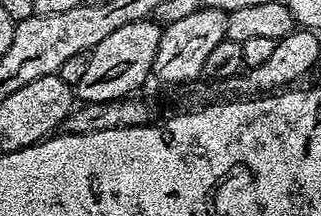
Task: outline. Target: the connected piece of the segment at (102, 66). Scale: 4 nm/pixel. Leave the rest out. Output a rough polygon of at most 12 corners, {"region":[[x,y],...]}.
{"region":[[123,23],[88,50],[82,102],[120,101],[150,80],[162,26]]}

